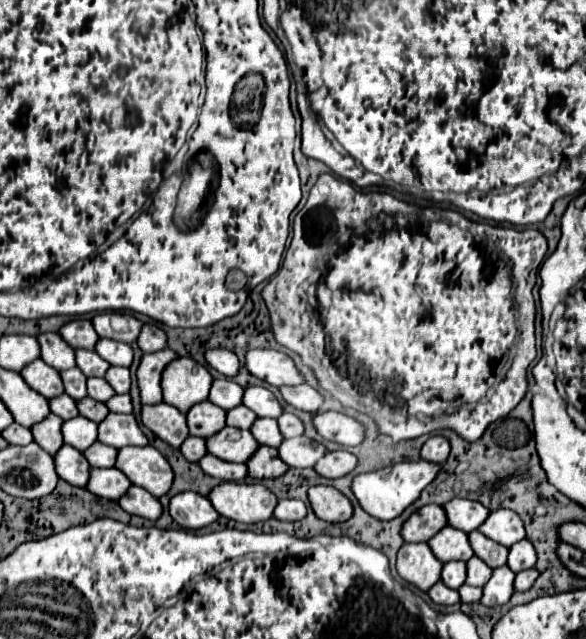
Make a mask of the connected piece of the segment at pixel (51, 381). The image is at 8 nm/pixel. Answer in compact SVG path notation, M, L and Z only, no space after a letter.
M36 359L32 361L30 365L26 365L22 371L20 371L22 379L34 389L38 391L40 395L44 395L46 399L52 399L60 393L64 393L64 385L62 385L62 379L60 379L60 373L46 365L42 359Z

